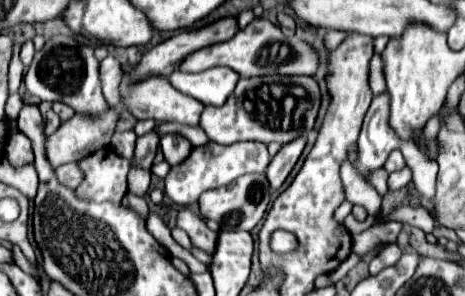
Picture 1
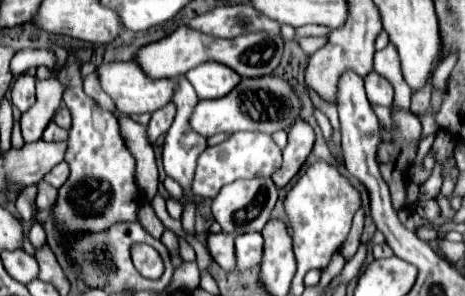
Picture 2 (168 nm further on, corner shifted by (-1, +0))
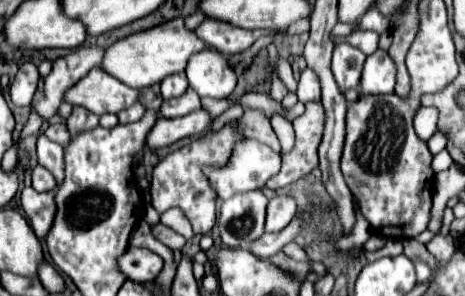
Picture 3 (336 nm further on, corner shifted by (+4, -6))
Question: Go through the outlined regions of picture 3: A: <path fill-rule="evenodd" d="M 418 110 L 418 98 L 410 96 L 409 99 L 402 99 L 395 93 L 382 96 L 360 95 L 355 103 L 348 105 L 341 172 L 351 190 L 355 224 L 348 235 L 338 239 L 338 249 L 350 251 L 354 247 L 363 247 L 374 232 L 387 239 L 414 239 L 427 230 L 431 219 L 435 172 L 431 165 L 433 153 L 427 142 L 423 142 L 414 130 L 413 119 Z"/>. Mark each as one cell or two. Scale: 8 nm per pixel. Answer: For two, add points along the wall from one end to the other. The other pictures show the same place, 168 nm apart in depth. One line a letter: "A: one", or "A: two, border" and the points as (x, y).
A: two, border (353, 194), (357, 200), (360, 213), (374, 231)

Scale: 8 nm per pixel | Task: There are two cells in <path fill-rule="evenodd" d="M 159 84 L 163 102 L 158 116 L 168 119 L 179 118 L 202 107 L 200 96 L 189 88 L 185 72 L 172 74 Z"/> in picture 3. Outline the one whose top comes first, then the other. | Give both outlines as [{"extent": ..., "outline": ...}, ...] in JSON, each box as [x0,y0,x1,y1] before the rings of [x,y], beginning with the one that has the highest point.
[{"extent":[159,72,189,100],"outline":[[[185,72],[172,74],[172,76],[164,78],[159,84],[163,100],[179,98],[186,93],[189,88],[189,82]]]},{"extent":[158,88,202,119],"outline":[[[188,88],[188,91],[179,98],[163,100],[158,116],[168,119],[186,116],[193,110],[199,110],[202,107],[200,100],[200,96]]]}]

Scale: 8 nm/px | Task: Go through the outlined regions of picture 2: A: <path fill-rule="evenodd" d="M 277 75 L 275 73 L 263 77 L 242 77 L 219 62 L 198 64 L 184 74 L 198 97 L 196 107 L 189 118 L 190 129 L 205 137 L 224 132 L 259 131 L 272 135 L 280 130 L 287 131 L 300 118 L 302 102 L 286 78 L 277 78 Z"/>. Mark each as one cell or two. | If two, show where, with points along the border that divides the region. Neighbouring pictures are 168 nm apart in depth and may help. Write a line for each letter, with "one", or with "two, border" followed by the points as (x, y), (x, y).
A: two, border (242, 77), (227, 94), (219, 98), (198, 99)

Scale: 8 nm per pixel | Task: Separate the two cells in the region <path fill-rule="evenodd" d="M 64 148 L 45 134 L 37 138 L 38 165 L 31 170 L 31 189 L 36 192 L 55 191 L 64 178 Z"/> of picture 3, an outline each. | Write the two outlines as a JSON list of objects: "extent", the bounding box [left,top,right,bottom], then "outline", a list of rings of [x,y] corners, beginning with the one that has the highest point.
[{"extent":[37,134,64,185],"outline":[[[45,134],[37,138],[37,161],[55,175],[57,185],[62,183],[64,178],[64,148],[56,142],[49,140]]]},{"extent":[31,164,57,192],"outline":[[[38,164],[33,170],[32,173],[32,185],[31,189],[36,192],[48,192],[55,191],[57,189],[57,180],[55,175],[52,175],[52,172],[44,166]]]}]

